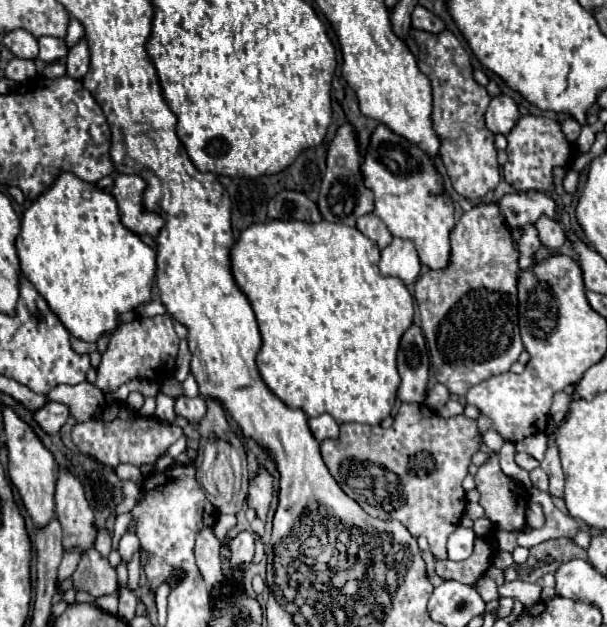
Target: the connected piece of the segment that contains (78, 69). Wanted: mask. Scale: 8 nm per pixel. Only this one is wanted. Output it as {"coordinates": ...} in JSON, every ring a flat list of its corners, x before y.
{"coordinates":[[81,39,73,49,69,49,65,69,67,69,65,75,71,75,73,79,79,79,79,81,83,79,83,75,89,69,89,47,85,39]]}

